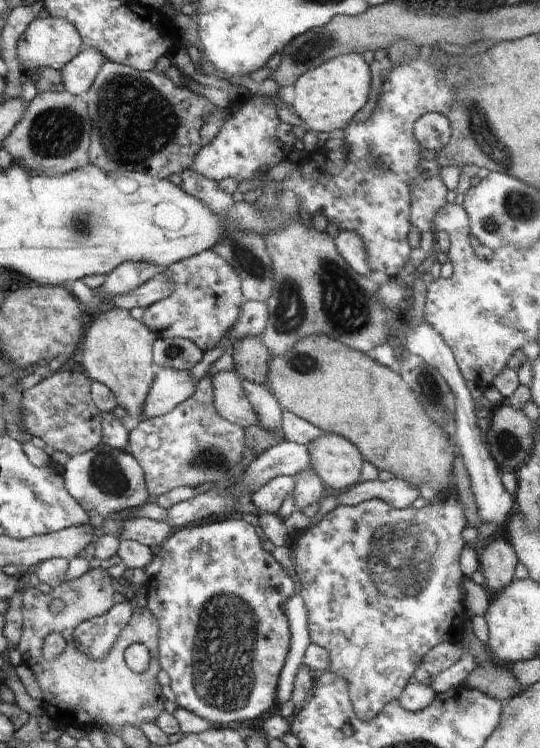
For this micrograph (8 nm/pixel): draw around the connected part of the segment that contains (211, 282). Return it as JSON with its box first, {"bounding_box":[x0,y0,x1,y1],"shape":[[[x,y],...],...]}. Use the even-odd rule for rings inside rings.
{"bounding_box":[141,249,245,353],"shape":[[[212,249],[174,262],[163,272],[170,280],[170,296],[144,309],[141,321],[156,338],[180,337],[191,340],[203,353],[216,348],[230,332],[245,301],[240,277],[229,262]]]}

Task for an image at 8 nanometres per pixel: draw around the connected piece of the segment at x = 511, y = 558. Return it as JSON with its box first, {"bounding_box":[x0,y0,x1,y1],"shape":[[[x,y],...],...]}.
{"bounding_box":[480,538,518,594],"shape":[[[504,538],[491,540],[480,555],[480,564],[484,570],[484,586],[494,594],[504,590],[514,578],[514,567],[518,559],[514,547]]]}

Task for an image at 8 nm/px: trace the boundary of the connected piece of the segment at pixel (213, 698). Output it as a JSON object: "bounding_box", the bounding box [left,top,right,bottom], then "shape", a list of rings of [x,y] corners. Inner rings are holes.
{"bounding_box":[143,517,298,727],"shape":[[[226,517],[221,522],[215,520],[210,524],[202,523],[190,525],[188,528],[182,527],[173,530],[166,542],[162,544],[160,571],[143,581],[146,588],[146,606],[159,624],[158,658],[160,668],[171,678],[170,685],[176,695],[176,702],[183,709],[193,712],[215,727],[240,724],[240,722],[262,718],[274,706],[280,671],[286,662],[292,638],[288,617],[284,610],[284,602],[295,599],[298,588],[294,585],[288,571],[269,553],[267,546],[266,542],[259,537],[254,526],[244,519]]]}

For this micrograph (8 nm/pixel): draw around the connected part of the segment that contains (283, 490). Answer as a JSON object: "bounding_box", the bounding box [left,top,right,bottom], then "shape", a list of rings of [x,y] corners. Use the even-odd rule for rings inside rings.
{"bounding_box":[252,476,293,514],"shape":[[[276,476],[253,492],[252,502],[259,512],[275,514],[290,494],[293,494],[293,476]]]}

